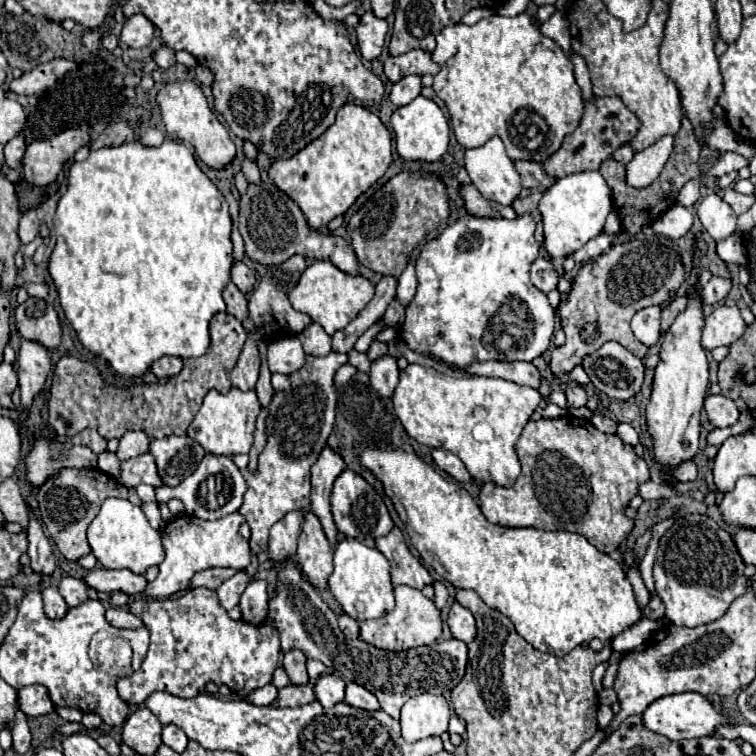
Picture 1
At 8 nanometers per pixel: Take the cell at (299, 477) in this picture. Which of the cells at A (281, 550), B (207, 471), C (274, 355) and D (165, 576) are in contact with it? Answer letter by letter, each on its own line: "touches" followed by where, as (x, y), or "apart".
A: touches (278, 520)
B: touches (245, 490)
C: touches (301, 367)
D: touches (242, 515)

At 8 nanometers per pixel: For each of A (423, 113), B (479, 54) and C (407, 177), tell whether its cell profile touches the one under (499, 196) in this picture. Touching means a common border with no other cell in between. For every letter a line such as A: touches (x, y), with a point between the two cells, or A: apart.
A: apart
B: touches (503, 144)
C: apart

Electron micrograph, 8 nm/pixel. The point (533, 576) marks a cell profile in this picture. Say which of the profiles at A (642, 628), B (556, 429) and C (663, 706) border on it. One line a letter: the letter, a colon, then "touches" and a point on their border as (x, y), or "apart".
A: touches (624, 630)
B: touches (540, 529)
C: apart

